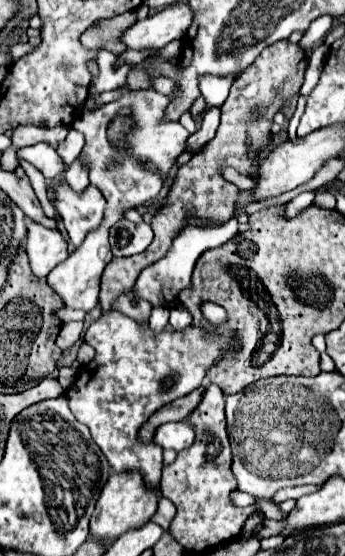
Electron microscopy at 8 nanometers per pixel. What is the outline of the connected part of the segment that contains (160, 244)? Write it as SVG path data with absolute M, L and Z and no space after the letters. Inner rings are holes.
M280 40L278 44L272 44L266 48L258 60L254 62L254 68L248 68L242 72L244 76L238 76L230 88L230 96L222 106L222 120L216 130L216 136L204 144L186 166L180 166L176 172L176 178L166 194L166 204L156 212L150 226L154 228L154 240L152 244L134 256L122 256L112 258L104 272L102 272L102 284L100 284L100 308L102 314L112 310L114 300L120 294L126 294L132 290L138 274L166 256L168 248L172 246L172 240L188 226L188 220L200 218L206 220L204 226L220 226L228 218L232 218L236 192L238 188L222 178L224 168L236 168L244 176L250 176L258 168L258 154L266 148L274 148L272 142L272 118L274 114L286 104L286 100L294 98L300 92L300 86L304 82L304 70L306 70L306 54L296 46L288 44L286 40ZM256 106L264 106L260 112L260 120L254 124L246 124L248 112Z

